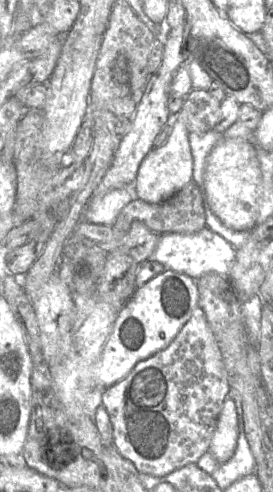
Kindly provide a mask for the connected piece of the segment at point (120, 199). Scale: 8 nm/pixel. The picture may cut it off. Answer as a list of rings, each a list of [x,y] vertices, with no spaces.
[[[134,183],[132,186],[113,190],[102,198],[89,201],[82,220],[113,226],[121,210],[134,199],[136,199]]]

